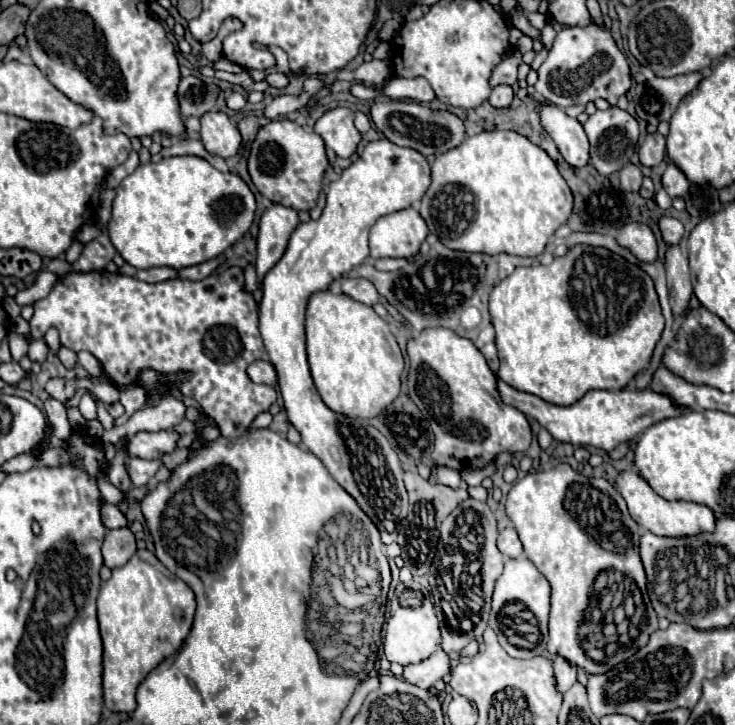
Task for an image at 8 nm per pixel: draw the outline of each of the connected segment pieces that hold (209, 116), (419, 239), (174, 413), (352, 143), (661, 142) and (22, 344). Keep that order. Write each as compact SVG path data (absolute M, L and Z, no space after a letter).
M207 112L201 116L201 140L209 154L229 158L235 156L241 146L241 134L237 126L223 112Z
M409 206L383 216L371 228L371 258L407 258L419 250L429 228L417 208Z
M167 396L155 408L147 406L143 410L137 410L123 426L113 426L111 429L105 430L101 440L115 445L119 439L125 438L125 436L133 436L141 430L147 430L147 432L169 430L185 418L185 410L187 408L185 408L183 400Z
M335 108L325 112L315 122L315 132L325 140L325 146L331 148L337 156L349 158L357 144L361 142L361 134L353 124L355 114L349 108Z
M659 132L647 134L639 148L639 158L645 166L659 166L665 158L665 138Z
M11 332L9 334L9 348L11 348L11 356L13 360L19 360L21 356L27 354L27 340L23 334L17 334L17 332Z

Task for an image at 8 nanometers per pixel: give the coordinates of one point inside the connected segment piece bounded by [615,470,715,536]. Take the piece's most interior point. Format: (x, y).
(662, 517)

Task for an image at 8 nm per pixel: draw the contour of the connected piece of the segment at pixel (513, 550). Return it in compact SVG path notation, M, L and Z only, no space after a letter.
M505 528L499 532L497 548L507 558L521 558L523 556L523 544L521 544L515 528Z

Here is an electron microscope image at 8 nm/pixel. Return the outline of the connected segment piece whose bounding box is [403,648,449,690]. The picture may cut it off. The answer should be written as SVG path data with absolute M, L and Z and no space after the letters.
M437 648L429 660L423 660L421 664L409 664L403 668L403 678L419 688L433 688L437 680L441 680L449 672L449 656Z

